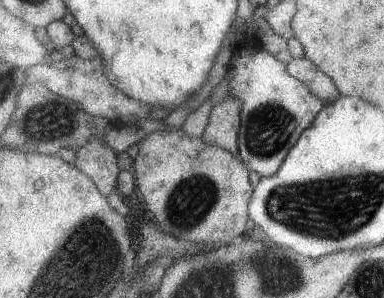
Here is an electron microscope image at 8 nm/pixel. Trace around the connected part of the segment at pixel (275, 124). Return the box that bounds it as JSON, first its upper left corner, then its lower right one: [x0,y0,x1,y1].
[227,38,328,177]

